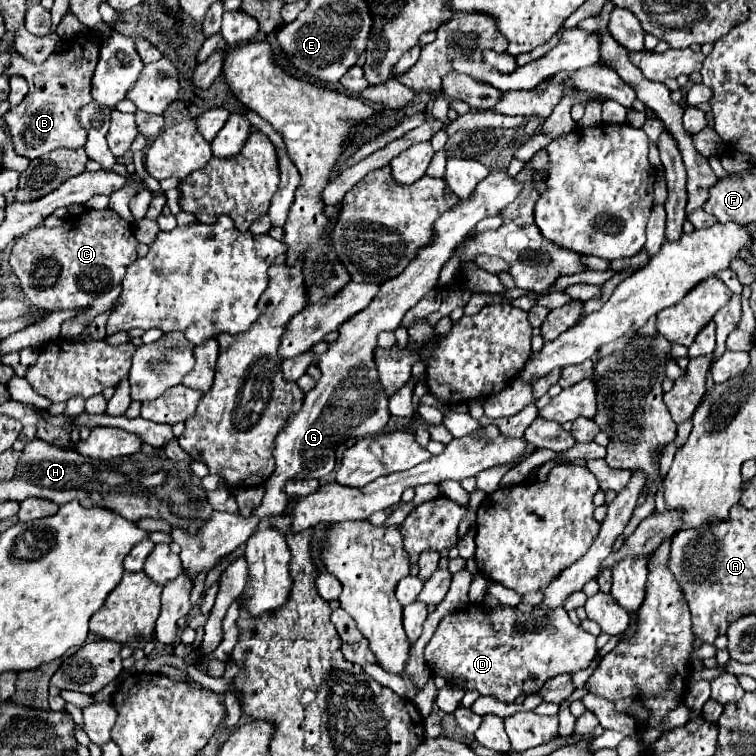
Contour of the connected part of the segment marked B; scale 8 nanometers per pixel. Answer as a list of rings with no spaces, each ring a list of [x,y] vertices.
[[[88,31],[88,35],[74,37],[64,43],[62,51],[52,53],[42,63],[32,63],[24,59],[14,47],[10,47],[10,65],[6,67],[4,75],[20,75],[28,81],[28,95],[18,107],[12,107],[4,117],[10,135],[14,137],[12,145],[18,155],[28,159],[42,157],[58,147],[82,147],[86,143],[86,129],[78,119],[78,111],[92,103],[92,75],[98,65],[100,55],[100,37],[96,31]]]

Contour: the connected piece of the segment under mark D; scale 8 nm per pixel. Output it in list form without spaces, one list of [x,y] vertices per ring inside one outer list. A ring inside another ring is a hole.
[[[468,605],[446,615],[424,647],[428,669],[448,677],[456,687],[476,689],[480,695],[514,703],[522,691],[534,695],[548,679],[586,669],[596,657],[596,637],[574,625],[562,607],[552,613],[532,611],[528,615],[512,607],[482,607],[480,611],[478,617],[478,605]]]

